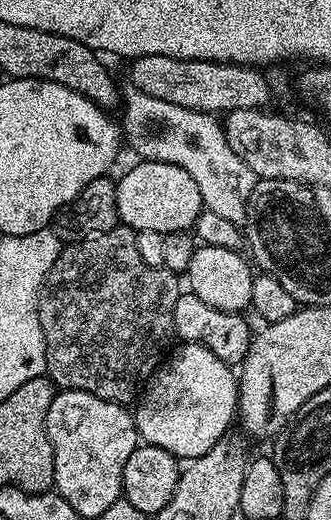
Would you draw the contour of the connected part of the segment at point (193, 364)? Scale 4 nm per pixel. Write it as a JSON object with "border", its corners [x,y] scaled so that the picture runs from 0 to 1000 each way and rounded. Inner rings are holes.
{"border":[[[571,660],[535,667],[526,687],[505,685],[492,702],[456,715],[399,792],[417,838],[438,854],[483,860],[541,883],[583,883],[640,867],[653,850],[686,838],[683,823],[710,815],[719,727],[710,712],[653,690],[628,667]]]}

